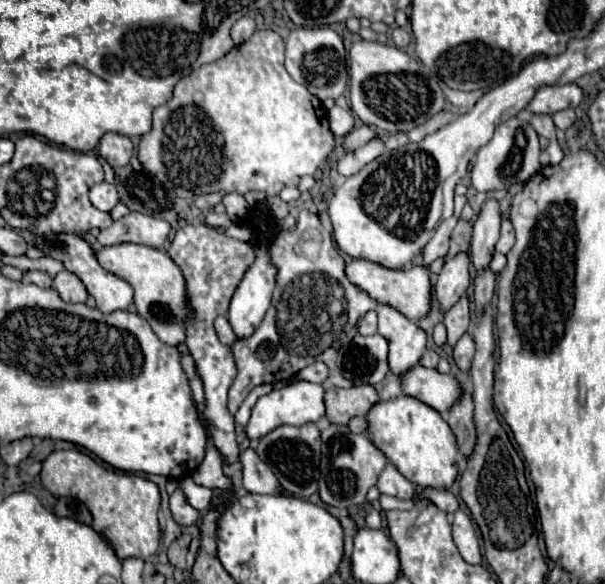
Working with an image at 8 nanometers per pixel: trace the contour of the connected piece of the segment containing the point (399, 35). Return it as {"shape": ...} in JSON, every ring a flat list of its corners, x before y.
{"shape":[[395,26,395,28,391,30,391,40,395,42,395,46,397,46,397,48,401,48,401,50,403,50,403,48,411,42,411,36,409,36,403,28]]}

